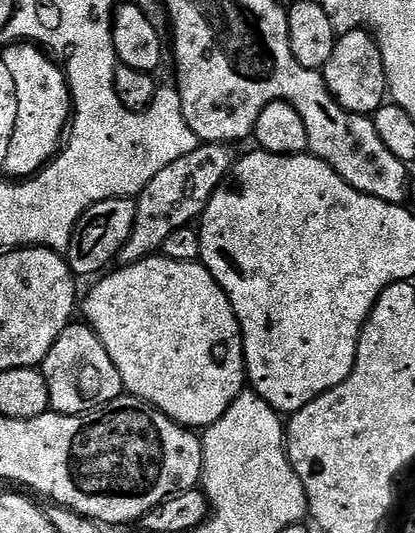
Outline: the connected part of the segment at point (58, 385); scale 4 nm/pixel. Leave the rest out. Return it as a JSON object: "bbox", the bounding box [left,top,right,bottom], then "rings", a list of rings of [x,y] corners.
{"bbox":[43,321,125,415],"rings":[[[74,321],[67,329],[63,329],[63,333],[59,333],[59,341],[51,345],[51,353],[47,353],[43,370],[51,393],[50,408],[59,415],[85,415],[89,411],[99,411],[109,406],[111,401],[121,398],[125,391],[119,369],[115,369],[115,361],[111,361],[107,349],[103,349],[103,341],[99,341],[93,328],[84,321]]]}

